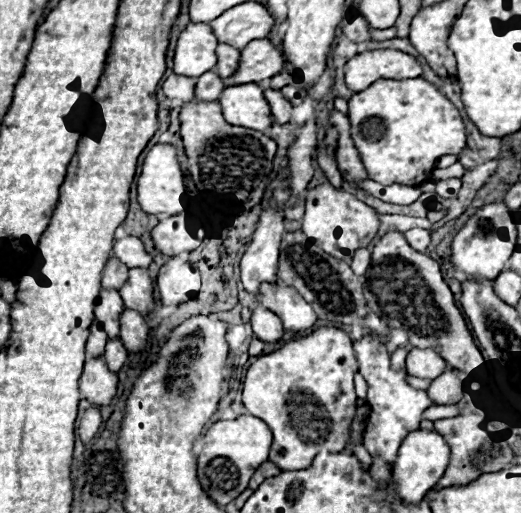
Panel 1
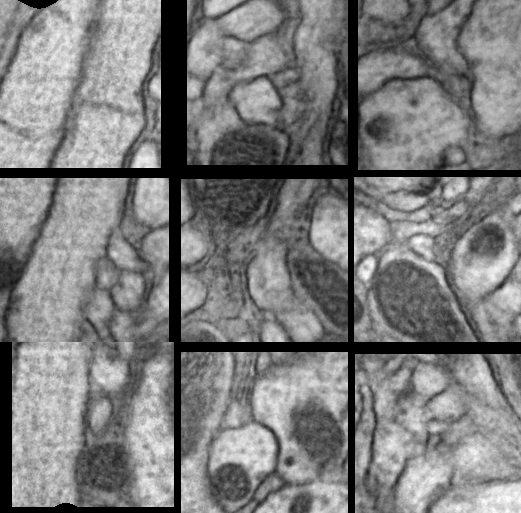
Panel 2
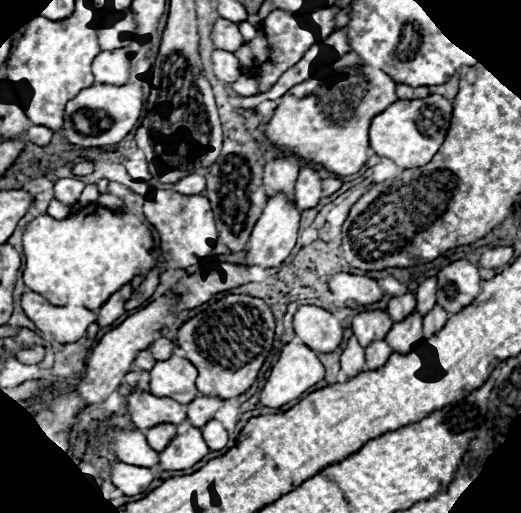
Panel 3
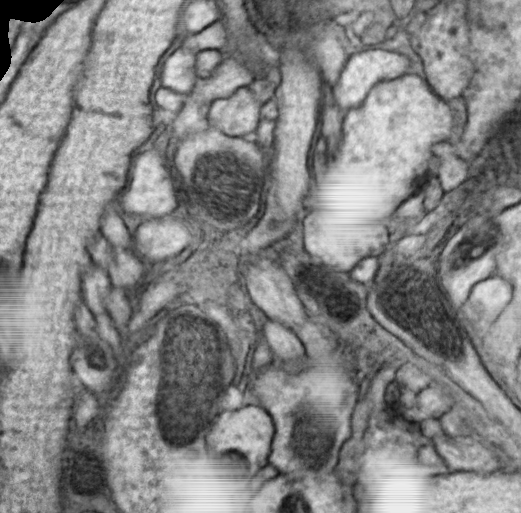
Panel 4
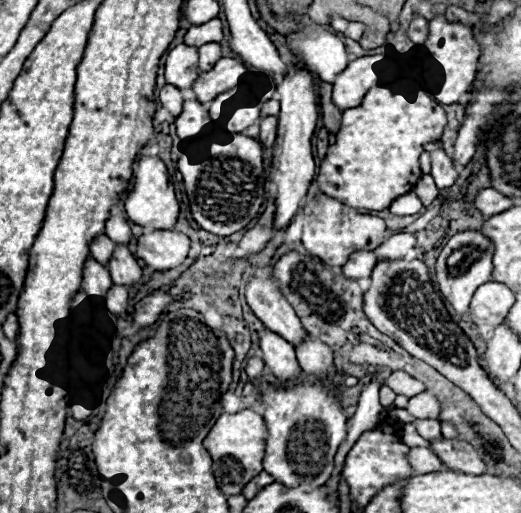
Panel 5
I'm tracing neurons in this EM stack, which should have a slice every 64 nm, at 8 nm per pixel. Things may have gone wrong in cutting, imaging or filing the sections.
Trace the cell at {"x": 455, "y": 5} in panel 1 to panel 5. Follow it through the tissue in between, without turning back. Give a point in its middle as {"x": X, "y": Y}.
{"x": 450, "y": 57}

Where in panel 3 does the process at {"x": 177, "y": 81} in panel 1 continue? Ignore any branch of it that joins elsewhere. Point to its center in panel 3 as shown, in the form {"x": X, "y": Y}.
{"x": 216, "y": 438}

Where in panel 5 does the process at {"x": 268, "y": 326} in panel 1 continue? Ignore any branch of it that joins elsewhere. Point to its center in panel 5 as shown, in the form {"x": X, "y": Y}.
{"x": 278, "y": 355}

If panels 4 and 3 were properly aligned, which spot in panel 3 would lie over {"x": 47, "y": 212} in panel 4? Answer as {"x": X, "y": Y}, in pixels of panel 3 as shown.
{"x": 386, "y": 425}

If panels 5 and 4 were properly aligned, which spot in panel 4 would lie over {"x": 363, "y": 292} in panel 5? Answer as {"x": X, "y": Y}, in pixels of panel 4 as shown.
{"x": 369, "y": 294}

